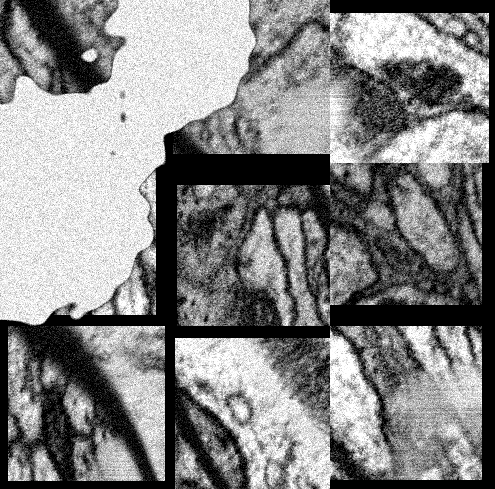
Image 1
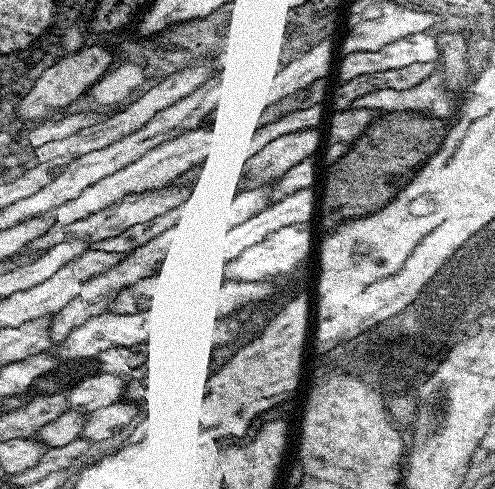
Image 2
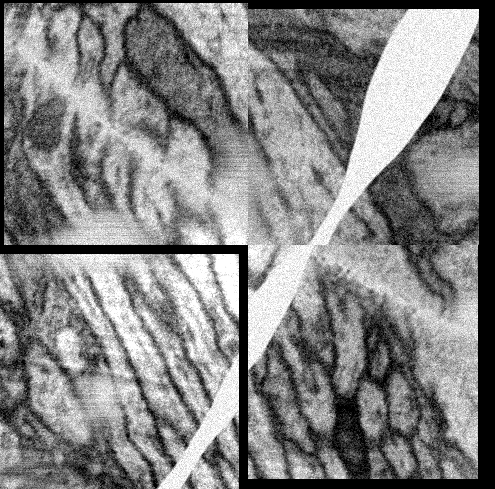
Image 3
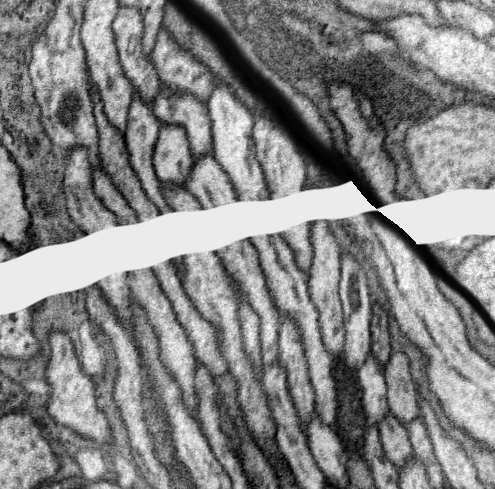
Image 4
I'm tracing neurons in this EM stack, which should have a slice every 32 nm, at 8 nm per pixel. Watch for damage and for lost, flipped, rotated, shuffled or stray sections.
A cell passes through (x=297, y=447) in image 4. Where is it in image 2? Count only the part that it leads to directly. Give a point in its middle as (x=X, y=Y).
(x=11, y=345)

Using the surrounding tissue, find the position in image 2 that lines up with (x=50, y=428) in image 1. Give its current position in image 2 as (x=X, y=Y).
(x=62, y=373)

